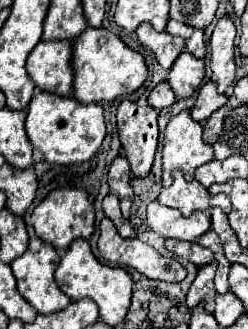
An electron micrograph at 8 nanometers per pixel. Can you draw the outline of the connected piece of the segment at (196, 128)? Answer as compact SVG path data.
M181 111L177 117L173 117L165 129L165 137L163 137L163 187L173 183L171 171L179 169L185 173L185 179L195 179L195 169L213 161L213 151L207 143L203 143L201 139L203 127L201 123L191 119L189 111Z

